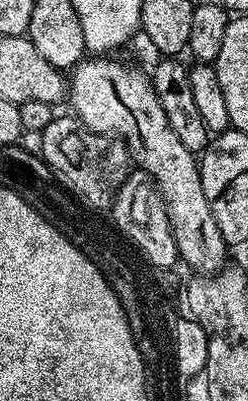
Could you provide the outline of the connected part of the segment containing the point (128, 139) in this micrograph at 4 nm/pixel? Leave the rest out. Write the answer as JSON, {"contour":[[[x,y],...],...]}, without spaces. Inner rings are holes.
{"contour":[[[86,57],[77,67],[73,68],[68,79],[68,103],[74,106],[73,114],[81,123],[100,133],[101,135],[116,135],[126,144],[130,158],[141,170],[150,174],[158,190],[162,193],[162,199],[166,202],[166,212],[170,215],[172,233],[176,237],[176,249],[178,258],[184,264],[202,277],[213,277],[227,266],[226,251],[228,245],[220,228],[216,226],[216,217],[212,217],[212,209],[208,209],[208,197],[204,197],[204,185],[200,181],[198,172],[199,160],[195,152],[184,149],[180,137],[172,133],[172,125],[168,125],[168,117],[160,105],[160,97],[156,97],[151,76],[134,67],[125,67],[118,57]]]}

